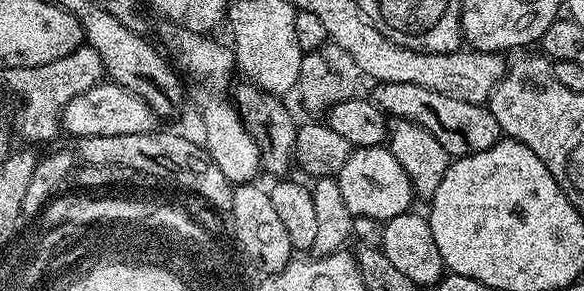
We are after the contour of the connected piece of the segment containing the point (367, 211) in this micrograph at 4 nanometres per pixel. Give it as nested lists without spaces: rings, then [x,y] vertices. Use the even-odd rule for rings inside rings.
[[[386,145],[352,149],[349,160],[345,160],[345,168],[341,168],[337,177],[345,208],[349,208],[349,212],[358,217],[369,216],[386,220],[401,216],[412,209],[415,190],[411,187],[405,168],[397,164],[397,156],[393,156],[393,152]]]

